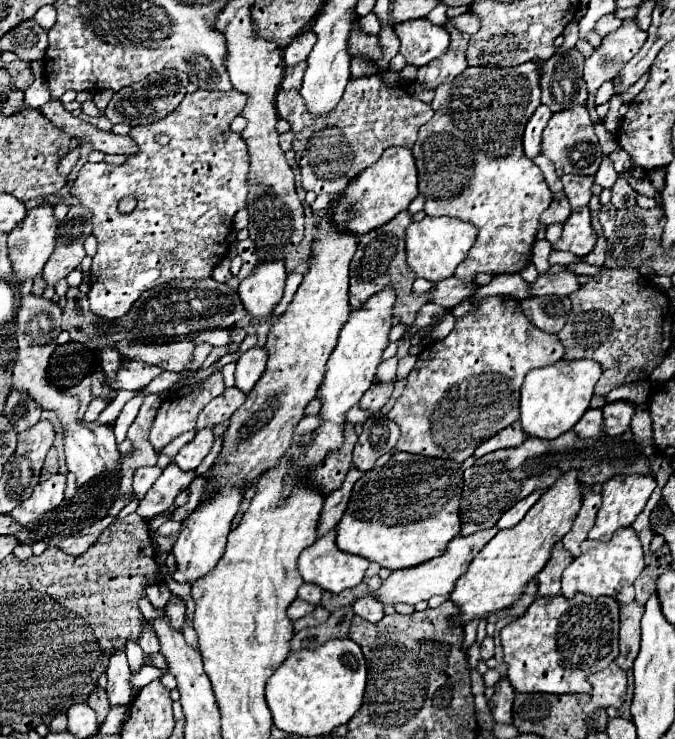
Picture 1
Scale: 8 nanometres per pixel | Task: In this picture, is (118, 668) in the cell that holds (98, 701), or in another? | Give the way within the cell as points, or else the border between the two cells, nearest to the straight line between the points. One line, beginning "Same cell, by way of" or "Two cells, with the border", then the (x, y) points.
Two cells, with the border (106, 690), (110, 702), (110, 709)

